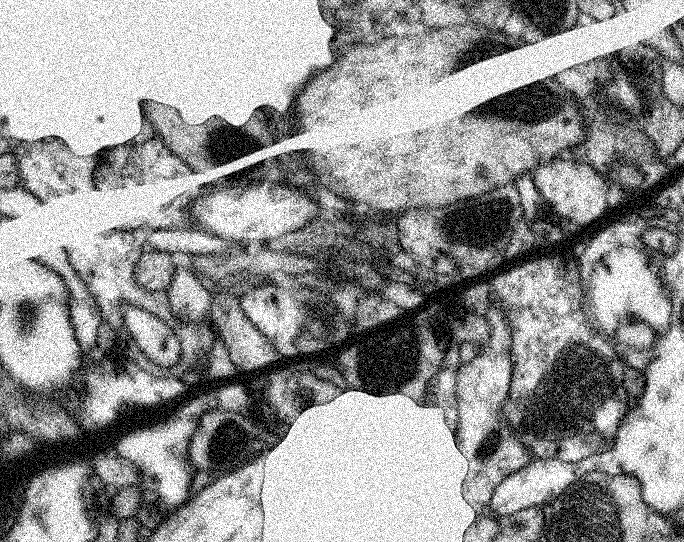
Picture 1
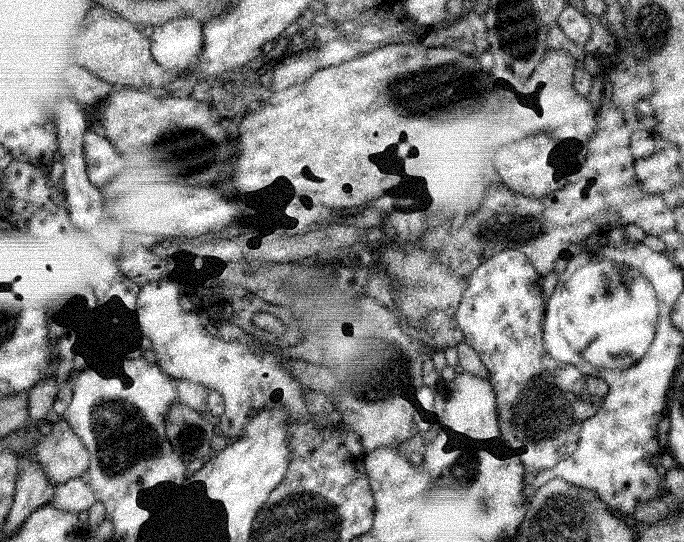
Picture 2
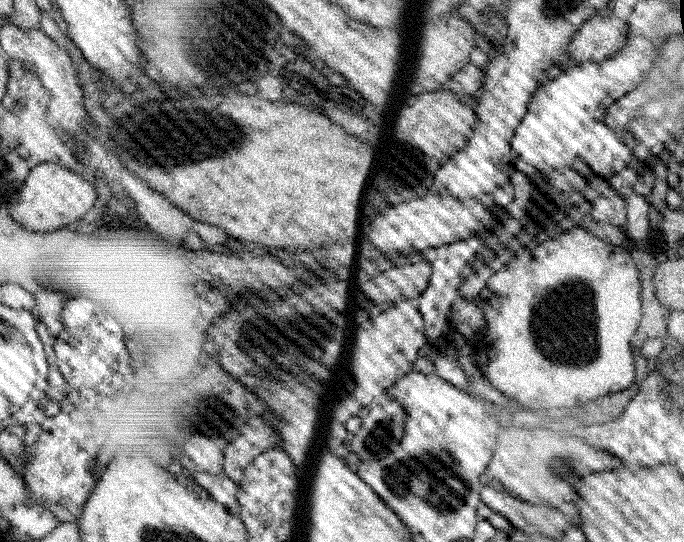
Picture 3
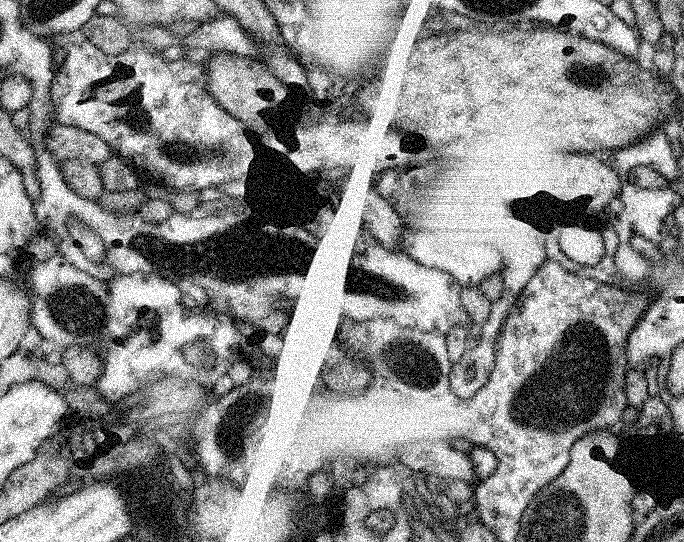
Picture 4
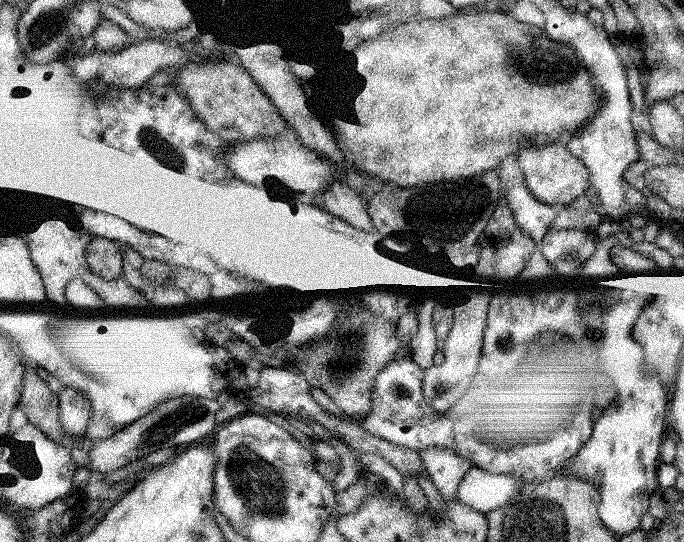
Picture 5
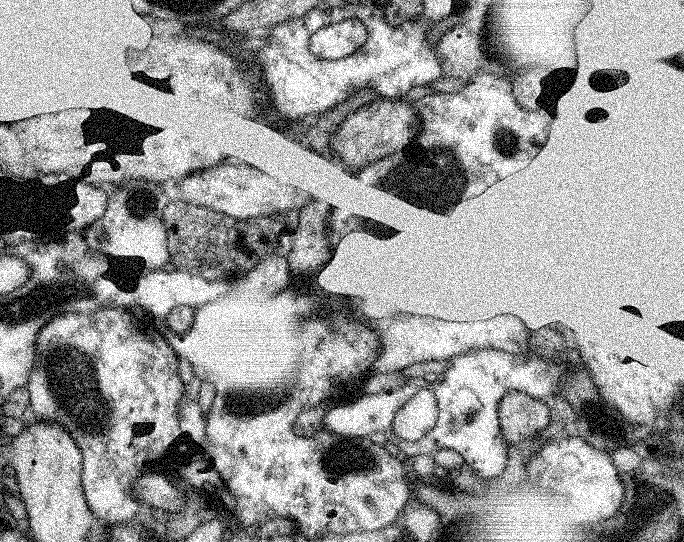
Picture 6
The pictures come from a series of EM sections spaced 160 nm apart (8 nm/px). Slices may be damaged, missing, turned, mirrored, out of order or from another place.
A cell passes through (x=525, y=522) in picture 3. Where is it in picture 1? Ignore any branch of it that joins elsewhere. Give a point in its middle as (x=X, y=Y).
(x=118, y=473)

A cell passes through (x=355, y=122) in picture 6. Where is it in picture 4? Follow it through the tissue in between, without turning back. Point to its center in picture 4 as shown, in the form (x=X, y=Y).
(x=244, y=87)

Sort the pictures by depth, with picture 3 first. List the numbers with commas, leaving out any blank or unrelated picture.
3, 2, 1, 5, 4, 6

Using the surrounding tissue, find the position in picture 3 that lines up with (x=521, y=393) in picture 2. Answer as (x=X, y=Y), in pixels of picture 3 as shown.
(x=81, y=440)

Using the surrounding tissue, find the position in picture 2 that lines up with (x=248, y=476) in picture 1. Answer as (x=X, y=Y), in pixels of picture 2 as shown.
(x=222, y=481)

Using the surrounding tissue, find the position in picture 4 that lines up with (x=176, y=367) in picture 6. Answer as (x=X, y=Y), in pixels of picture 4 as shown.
(x=485, y=341)

